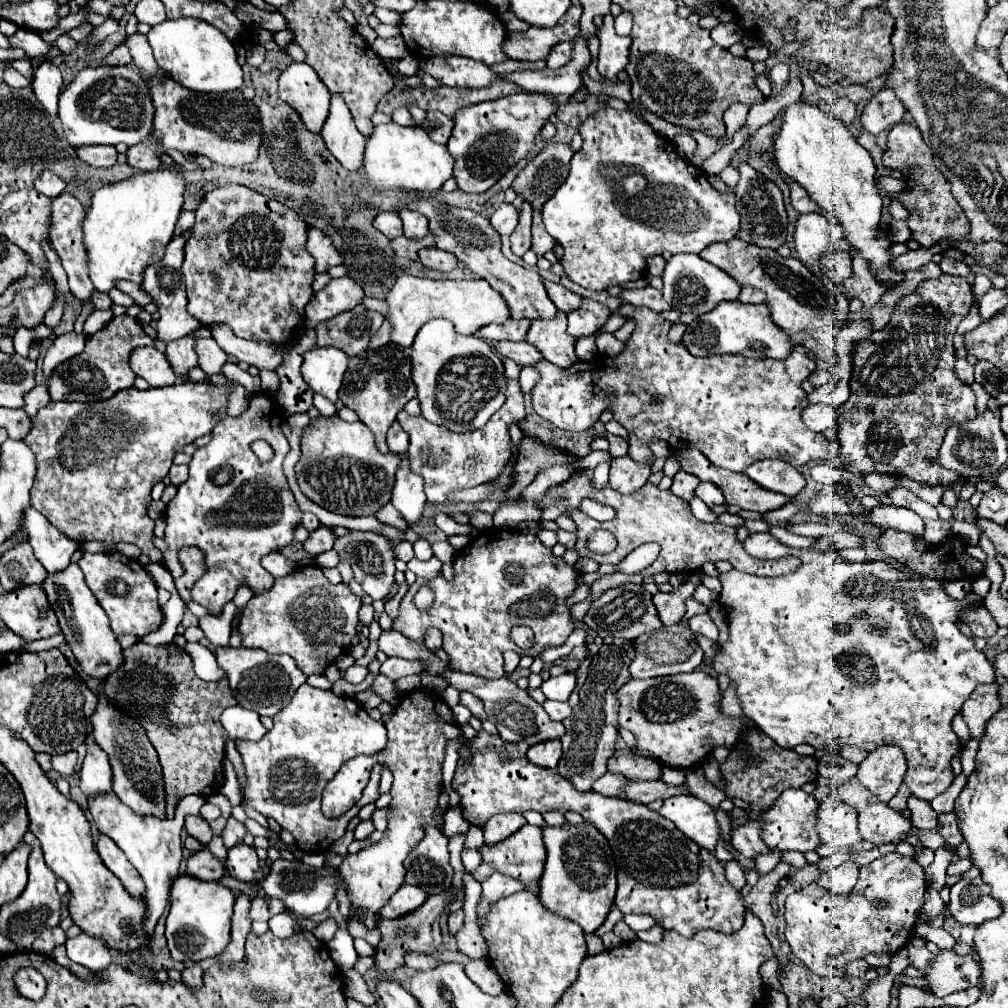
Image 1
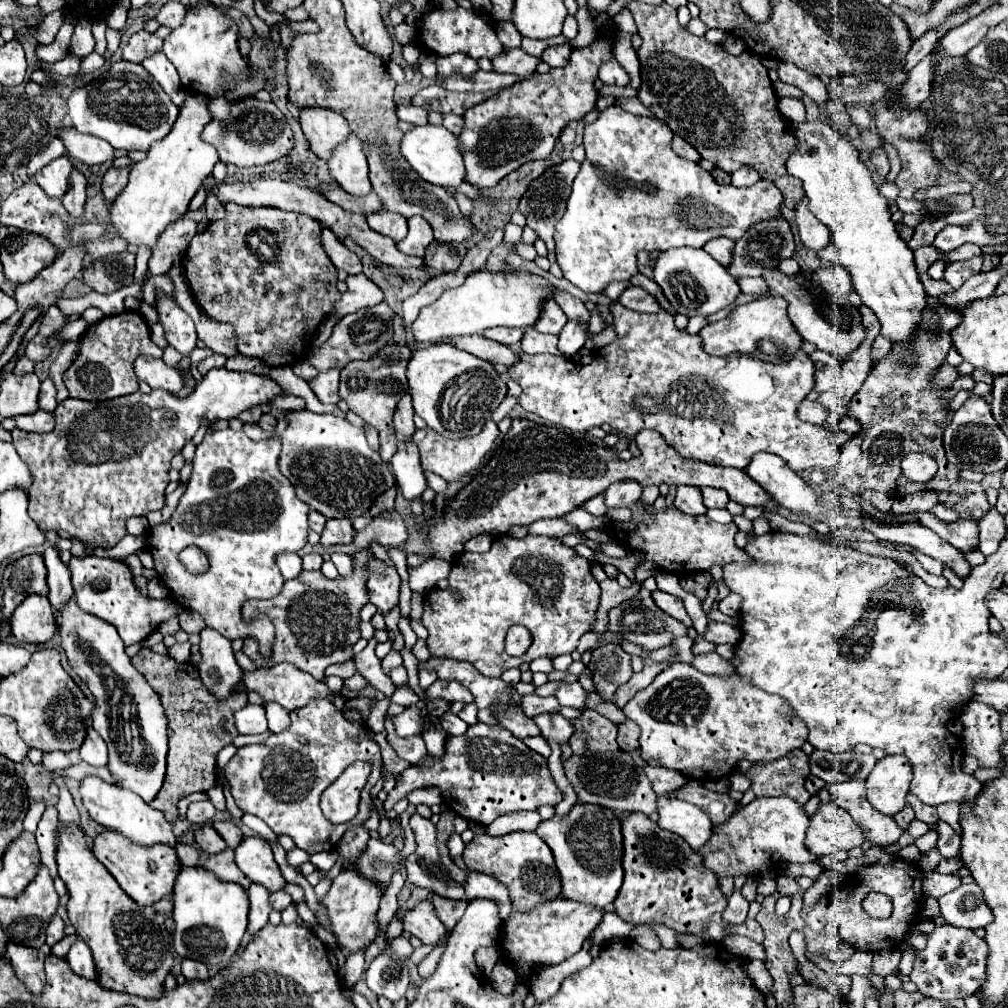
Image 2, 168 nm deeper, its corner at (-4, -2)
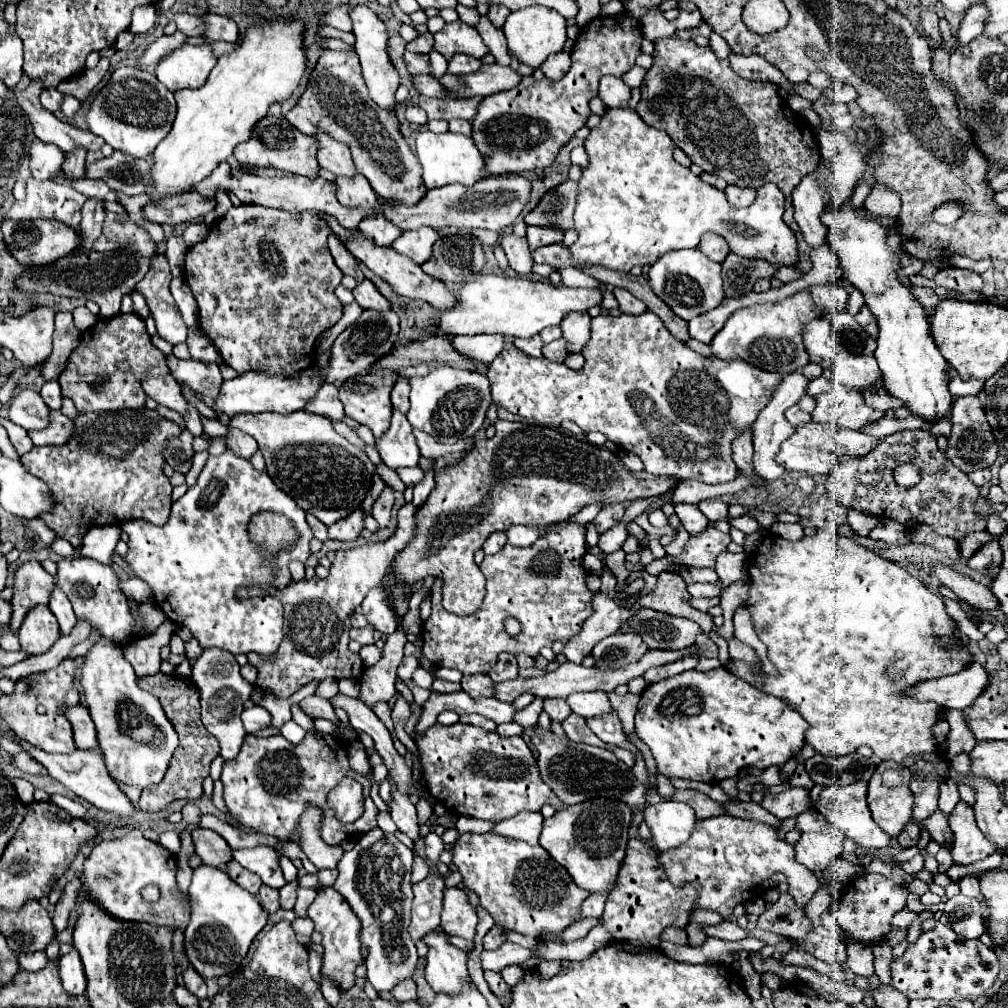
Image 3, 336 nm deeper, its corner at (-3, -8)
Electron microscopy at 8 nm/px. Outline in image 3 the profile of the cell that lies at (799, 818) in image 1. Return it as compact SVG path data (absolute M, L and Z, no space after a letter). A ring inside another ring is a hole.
M728 814L698 820L688 842L674 850L658 852L658 862L664 866L664 872L674 886L698 882L700 888L694 908L718 912L724 920L730 920L736 904L762 896L768 890L762 886L776 888L776 884L786 882L790 896L802 910L820 888L818 878L806 866L794 862L794 846L786 840L778 840L776 830L760 822L744 822L742 818L732 818Z

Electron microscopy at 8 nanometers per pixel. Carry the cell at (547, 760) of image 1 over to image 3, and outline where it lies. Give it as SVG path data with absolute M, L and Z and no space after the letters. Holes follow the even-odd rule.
M546 698L544 700L544 710L550 714L552 720L558 720L558 722L562 722L564 718L568 718L572 714L572 710L566 704L564 698Z

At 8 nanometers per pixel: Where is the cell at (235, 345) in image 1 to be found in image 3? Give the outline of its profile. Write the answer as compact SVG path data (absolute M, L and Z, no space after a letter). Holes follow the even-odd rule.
M190 404L190 412L184 416L186 428L194 434L194 436L202 436L202 422L200 422L200 414L196 412L196 408Z

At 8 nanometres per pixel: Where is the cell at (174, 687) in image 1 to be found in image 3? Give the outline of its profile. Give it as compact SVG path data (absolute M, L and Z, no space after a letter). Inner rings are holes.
M158 672L152 678L140 678L138 686L142 690L154 694L160 700L160 704L166 712L166 718L172 722L172 726L176 728L176 732L180 736L180 746L170 760L170 768L168 768L166 776L162 778L162 782L146 786L142 790L140 808L148 810L148 812L156 812L156 810L164 810L166 804L170 804L172 800L178 800L178 798L184 798L184 800L200 798L202 780L210 774L210 762L218 756L220 744L216 742L216 738L212 738L212 734L208 734L208 730L200 722L200 694L196 690L194 682L190 678L166 676L166 674Z

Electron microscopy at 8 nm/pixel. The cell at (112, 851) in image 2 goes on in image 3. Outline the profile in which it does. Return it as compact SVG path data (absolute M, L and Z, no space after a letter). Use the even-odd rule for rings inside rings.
M132 828L122 838L94 846L84 862L84 892L108 916L122 922L146 922L184 932L190 920L190 900L180 894L176 884L174 854L170 854L162 844L146 840L138 828ZM152 882L160 886L160 900L154 904L144 902L140 896L140 890Z

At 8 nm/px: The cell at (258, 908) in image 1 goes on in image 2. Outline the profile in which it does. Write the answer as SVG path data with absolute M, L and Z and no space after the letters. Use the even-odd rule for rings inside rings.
M279 890L279 892L275 892L275 894L271 894L269 896L269 900L271 900L271 906L273 906L273 910L285 910L289 904L291 904L291 898L289 898L289 894L285 894L283 890Z

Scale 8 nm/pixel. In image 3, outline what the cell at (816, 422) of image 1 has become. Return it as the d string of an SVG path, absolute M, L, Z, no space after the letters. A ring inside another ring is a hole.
M790 406L784 416L786 416L786 420L788 420L790 424L794 424L794 426L802 426L802 424L810 422L810 414L802 412L798 406Z

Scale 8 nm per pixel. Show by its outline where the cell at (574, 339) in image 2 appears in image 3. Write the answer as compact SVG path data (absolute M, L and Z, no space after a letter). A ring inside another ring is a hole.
M564 338L554 340L554 342L550 342L550 344L544 344L542 354L544 354L544 358L546 358L546 360L550 360L550 362L564 362L564 358L568 356Z

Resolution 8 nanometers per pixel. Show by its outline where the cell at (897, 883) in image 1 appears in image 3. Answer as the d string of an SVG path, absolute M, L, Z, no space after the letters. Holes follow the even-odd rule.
M864 874L848 886L846 894L840 900L836 900L836 904L840 906L840 928L856 942L878 944L890 932L892 916L906 908L906 898L906 886L896 884L882 874Z

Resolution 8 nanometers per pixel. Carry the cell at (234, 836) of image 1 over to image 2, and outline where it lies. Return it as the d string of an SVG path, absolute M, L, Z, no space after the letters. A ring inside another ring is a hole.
M211 822L211 826L221 834L221 838L227 842L229 848L237 848L239 842L241 842L241 830L235 822Z

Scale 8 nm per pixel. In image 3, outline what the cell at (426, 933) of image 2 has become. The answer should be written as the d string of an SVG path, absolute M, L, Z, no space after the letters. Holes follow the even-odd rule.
M426 934L426 944L430 952L426 956L426 982L434 992L444 992L448 996L458 996L462 984L470 980L466 968L466 952L446 942L446 934Z

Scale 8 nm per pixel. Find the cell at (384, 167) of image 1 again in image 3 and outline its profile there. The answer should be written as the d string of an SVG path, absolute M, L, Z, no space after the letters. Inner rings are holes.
M420 130L416 134L416 156L422 164L422 178L426 188L446 186L452 182L472 186L484 178L484 156L478 152L474 140L464 134L434 134L430 130Z

